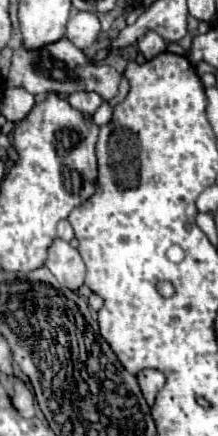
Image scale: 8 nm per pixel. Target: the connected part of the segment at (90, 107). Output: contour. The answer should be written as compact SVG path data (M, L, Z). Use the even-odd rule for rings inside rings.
M74 92L68 96L68 102L76 108L76 110L82 110L86 114L94 114L98 110L98 106L102 104L102 98L96 94L96 92Z

